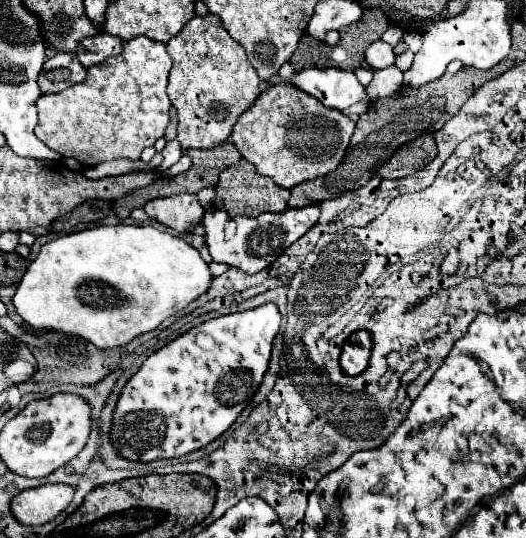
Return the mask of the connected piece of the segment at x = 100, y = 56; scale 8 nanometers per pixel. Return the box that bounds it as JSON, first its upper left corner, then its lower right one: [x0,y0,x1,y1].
[75,35,121,67]

